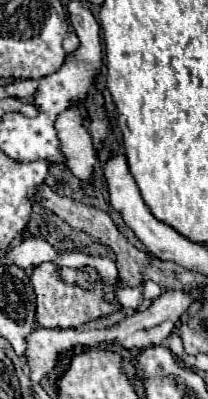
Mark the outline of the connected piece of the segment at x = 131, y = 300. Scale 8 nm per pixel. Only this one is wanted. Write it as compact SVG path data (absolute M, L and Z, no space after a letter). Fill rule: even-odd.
M143 282L135 288L125 288L125 290L117 290L115 294L107 296L109 300L119 300L127 310L137 310L143 302Z

